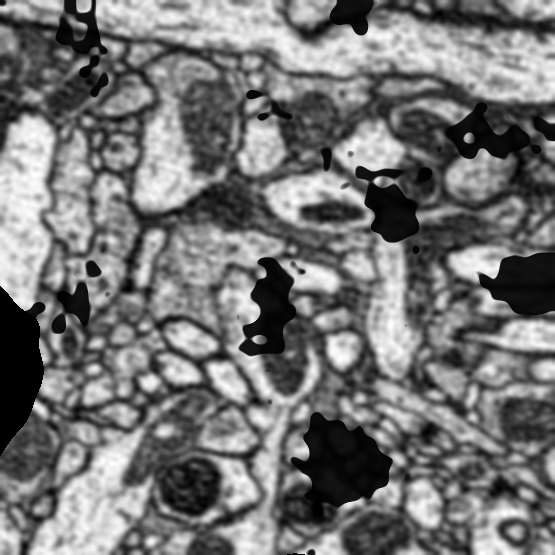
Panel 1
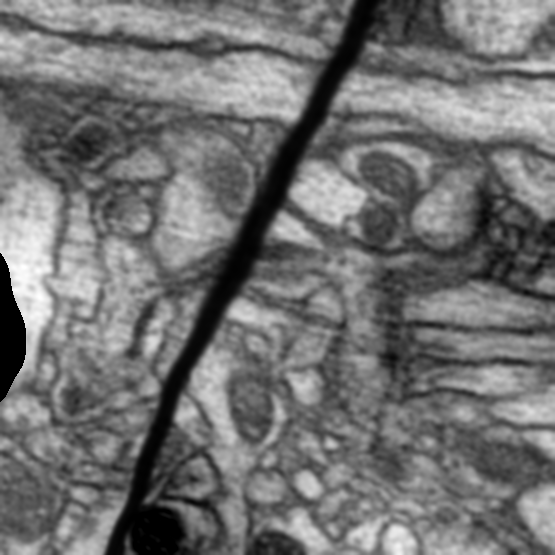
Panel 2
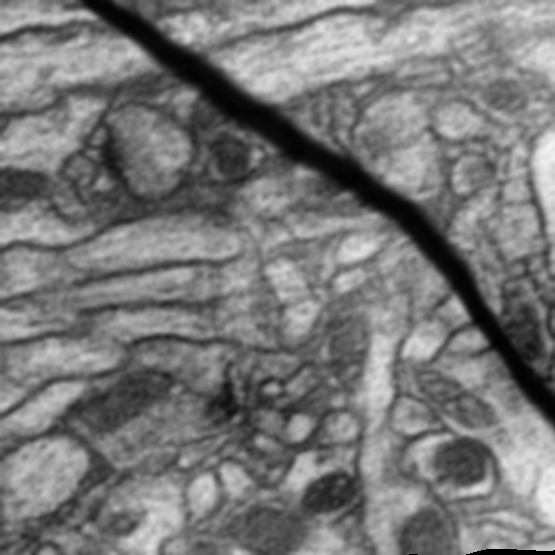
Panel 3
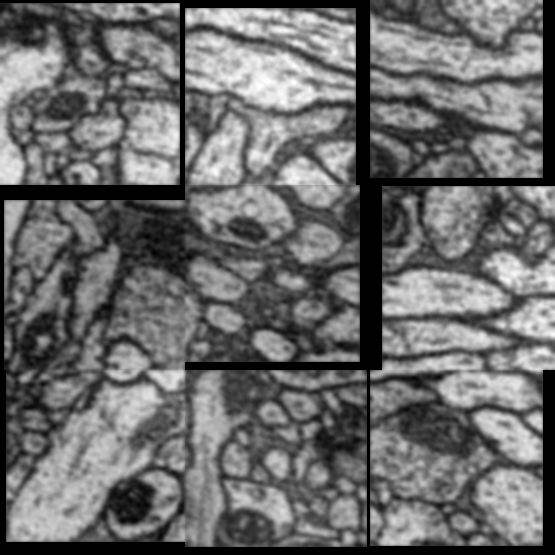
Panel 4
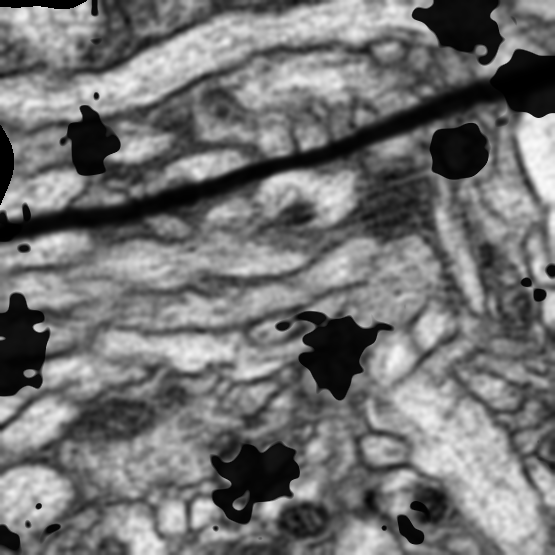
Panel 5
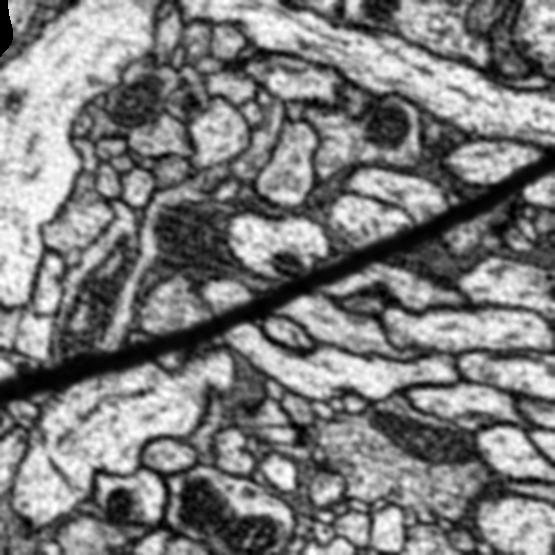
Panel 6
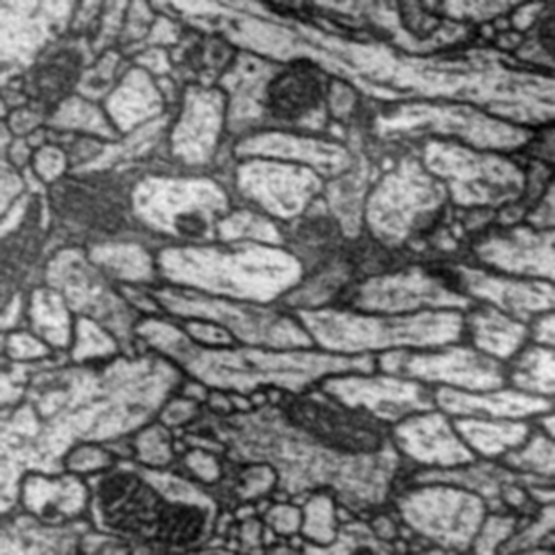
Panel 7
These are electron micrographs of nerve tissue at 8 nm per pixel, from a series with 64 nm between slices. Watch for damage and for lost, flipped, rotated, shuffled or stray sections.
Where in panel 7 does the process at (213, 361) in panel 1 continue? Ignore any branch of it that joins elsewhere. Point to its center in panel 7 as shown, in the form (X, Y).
(91, 342)

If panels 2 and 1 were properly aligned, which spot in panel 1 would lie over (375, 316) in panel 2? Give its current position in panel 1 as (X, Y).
(407, 270)

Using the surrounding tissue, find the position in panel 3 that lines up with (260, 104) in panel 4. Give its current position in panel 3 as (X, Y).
(274, 97)

